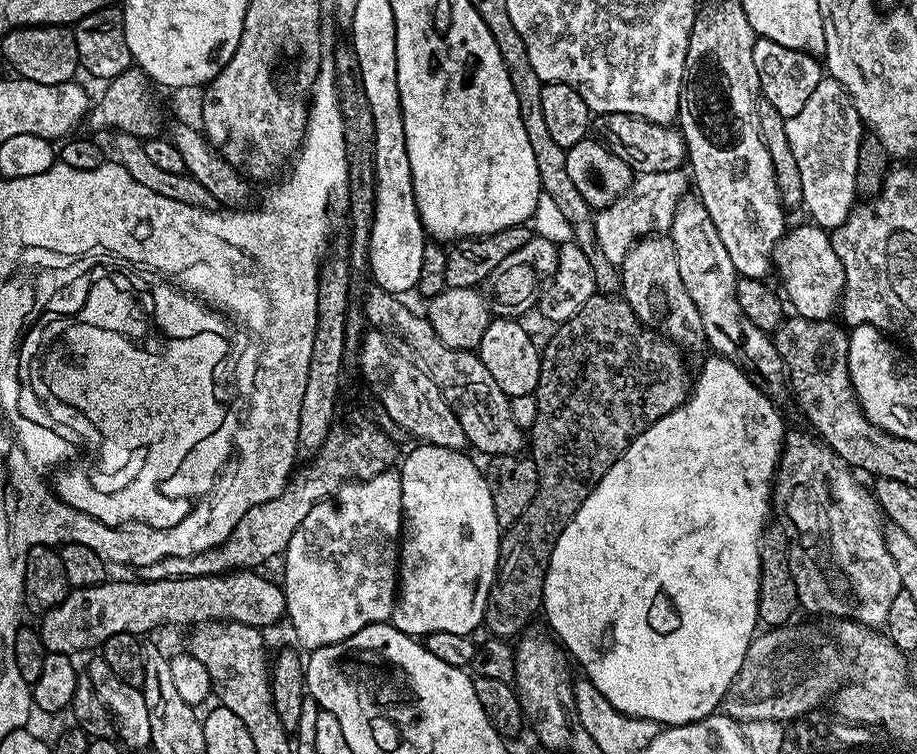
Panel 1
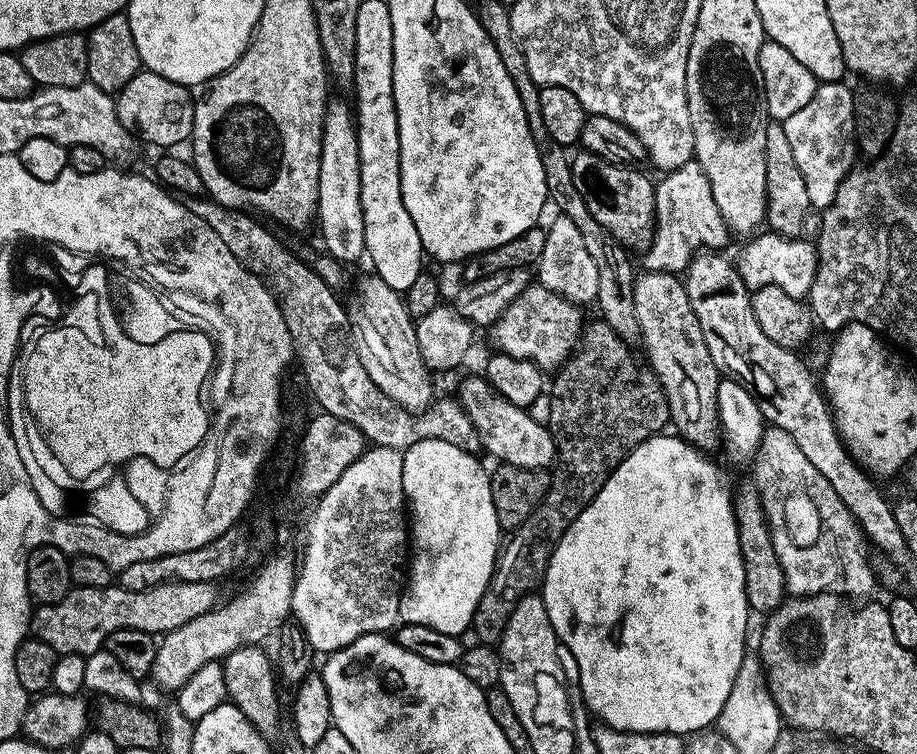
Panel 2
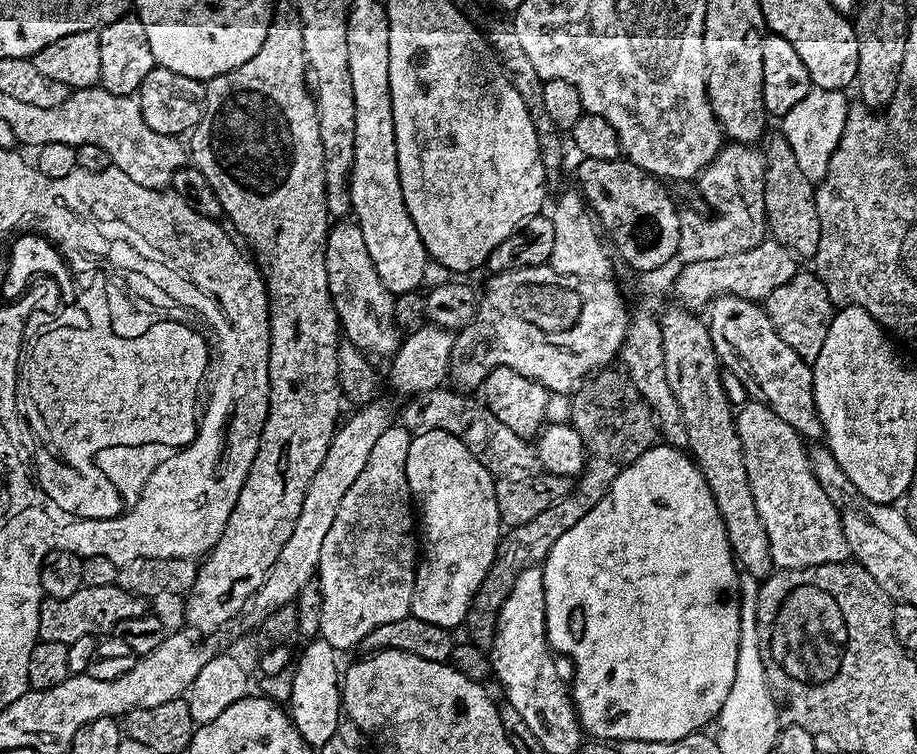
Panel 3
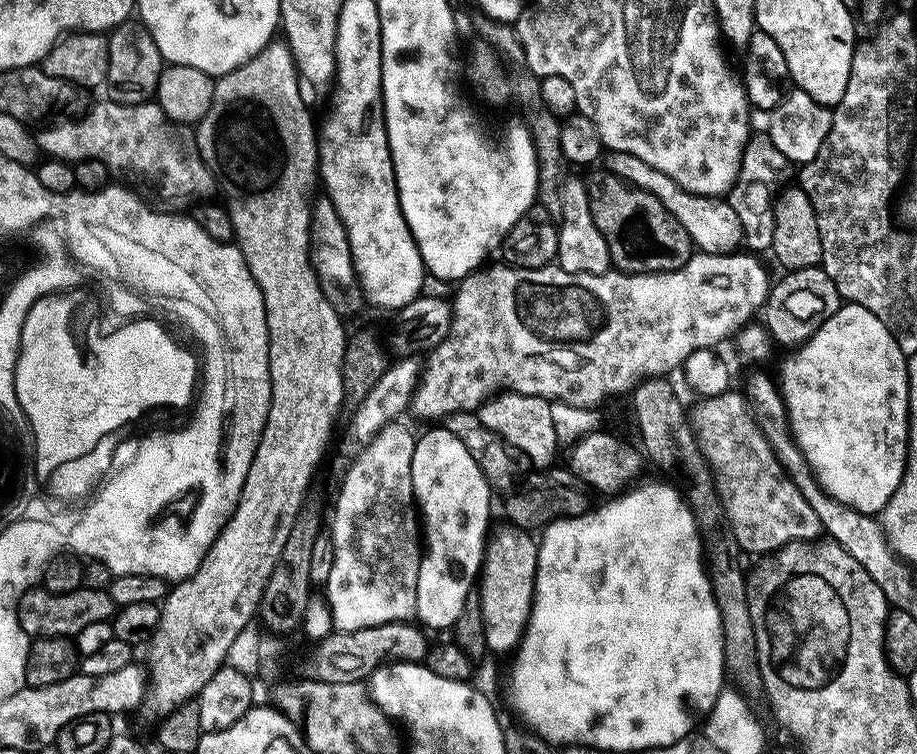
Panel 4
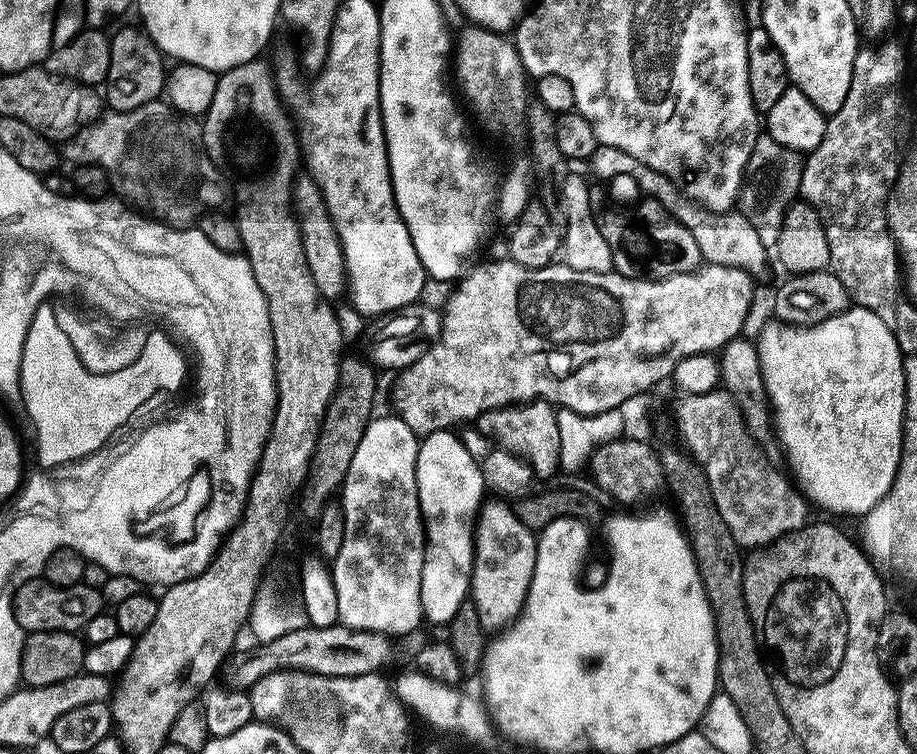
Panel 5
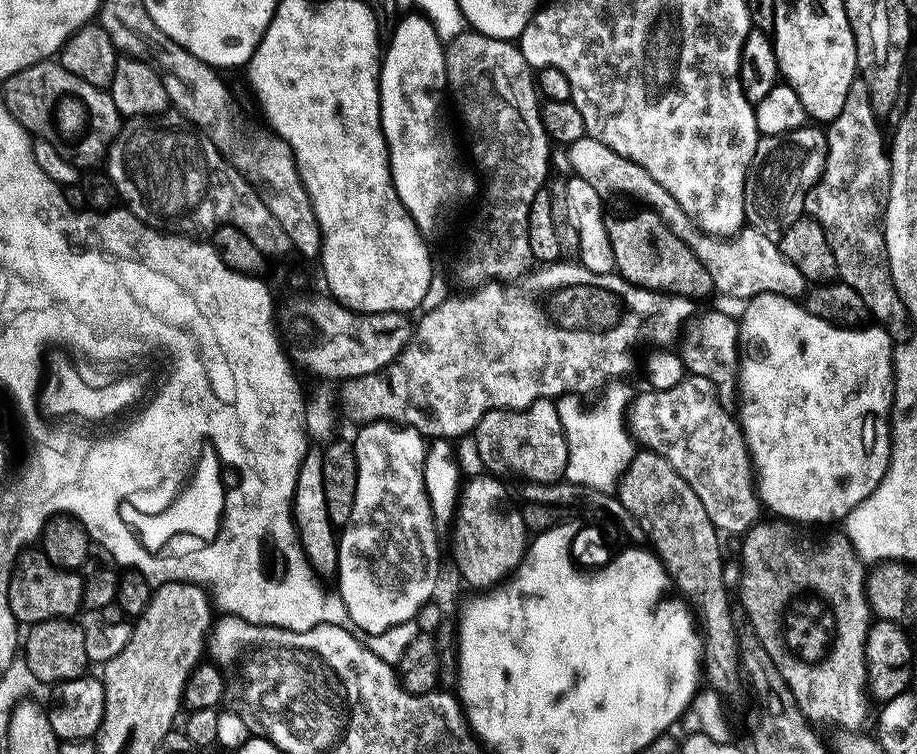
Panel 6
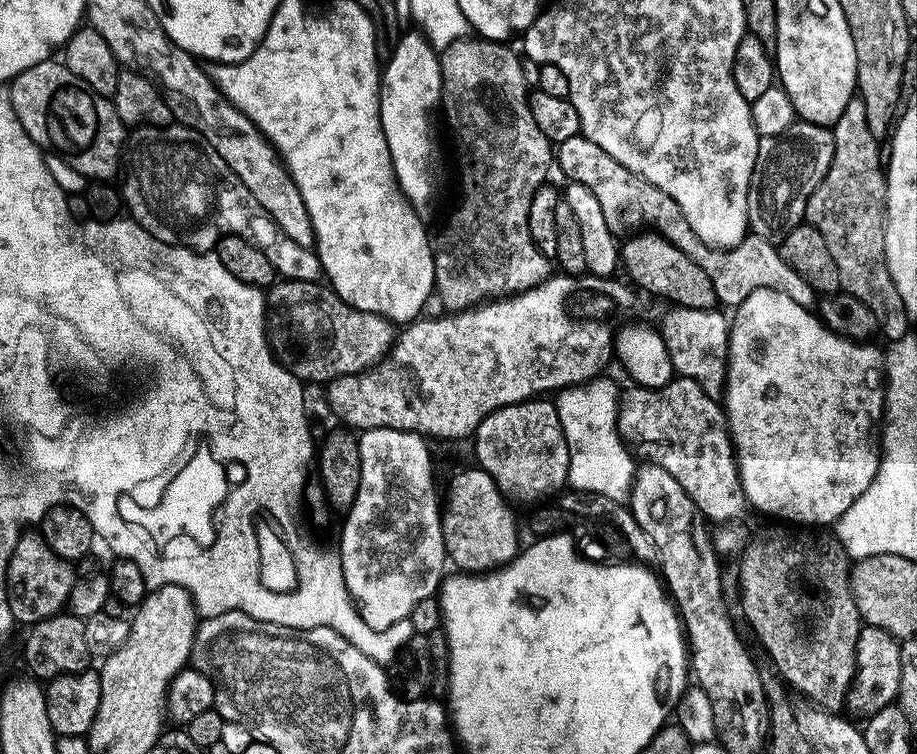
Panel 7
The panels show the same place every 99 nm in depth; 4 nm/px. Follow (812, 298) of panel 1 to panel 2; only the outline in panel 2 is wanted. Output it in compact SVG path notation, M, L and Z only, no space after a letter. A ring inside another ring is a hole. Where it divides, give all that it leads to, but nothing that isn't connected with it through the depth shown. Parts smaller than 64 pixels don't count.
M764 230L753 235L745 244L748 245L741 250L740 257L735 257L734 263L748 289L755 290L773 284L786 290L786 294L795 300L804 300L811 293L812 283L816 281L816 269L820 266L816 245L811 239L779 236L777 232Z

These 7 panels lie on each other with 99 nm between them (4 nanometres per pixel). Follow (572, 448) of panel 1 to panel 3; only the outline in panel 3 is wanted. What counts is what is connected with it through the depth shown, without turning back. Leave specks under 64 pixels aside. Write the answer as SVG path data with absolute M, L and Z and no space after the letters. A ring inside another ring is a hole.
M601 370L583 386L576 389L572 400L570 424L576 428L584 443L585 458L583 472L575 481L570 493L570 502L561 502L542 510L526 526L511 529L498 545L496 559L492 561L486 578L478 586L472 599L472 607L464 615L463 627L467 629L467 639L474 646L491 649L496 636L496 622L502 602L506 600L514 578L523 568L539 565L548 552L585 516L591 508L598 506L600 499L608 495L608 487L618 478L623 468L628 468L657 439L657 427L651 408L635 390L623 371Z

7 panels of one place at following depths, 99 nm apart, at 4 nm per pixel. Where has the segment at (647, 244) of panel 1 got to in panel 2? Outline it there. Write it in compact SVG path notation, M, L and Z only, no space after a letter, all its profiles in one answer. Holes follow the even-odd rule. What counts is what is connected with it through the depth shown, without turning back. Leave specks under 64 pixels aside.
M659 270L642 271L635 277L634 304L640 326L642 347L648 354L647 363L652 372L660 379L660 384L668 396L668 415L671 423L676 424L675 431L689 444L701 450L709 450L716 443L721 443L720 415L718 414L718 386L722 379L721 369L716 367L714 358L710 358L710 349L706 346L706 338L702 338L702 326L698 326L698 318L694 314L694 306L690 306L688 292L684 288L684 280L679 275Z

